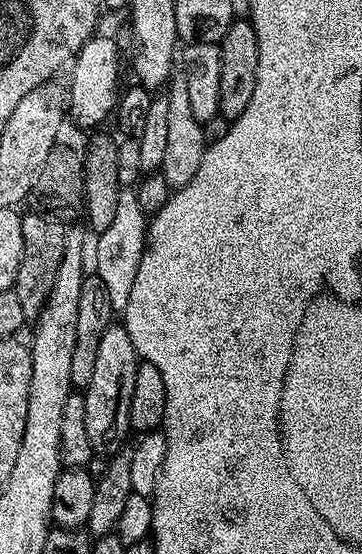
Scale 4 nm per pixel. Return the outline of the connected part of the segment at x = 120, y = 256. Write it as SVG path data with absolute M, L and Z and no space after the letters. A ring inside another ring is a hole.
M120 189L117 196L116 213L112 223L105 228L105 232L96 235L94 273L103 280L108 289L109 302L112 311L121 312L129 302L130 289L133 288L137 268L140 267L141 256L146 246L147 215L137 203L134 189Z

